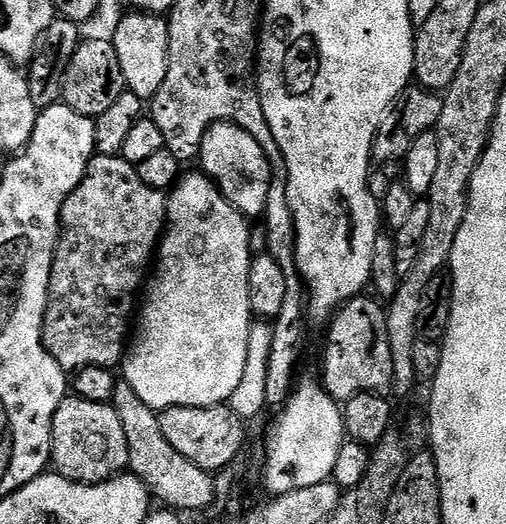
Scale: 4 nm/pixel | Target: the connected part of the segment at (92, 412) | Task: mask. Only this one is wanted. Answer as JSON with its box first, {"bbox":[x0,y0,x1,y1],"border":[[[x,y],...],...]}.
{"bbox":[50,397,127,483],"border":[[[65,397],[54,413],[50,463],[55,474],[75,483],[105,483],[127,472],[126,429],[122,429],[122,421],[118,421],[112,404]]]}

